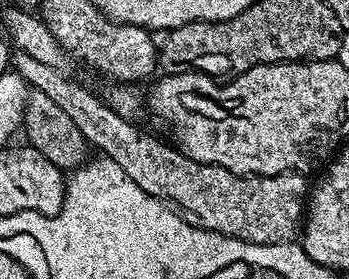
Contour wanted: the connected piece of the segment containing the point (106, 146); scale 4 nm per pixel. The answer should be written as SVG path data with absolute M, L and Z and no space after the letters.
M21 53L16 58L16 71L30 88L44 92L69 115L95 151L116 160L116 164L120 164L120 168L124 168L126 175L140 184L144 192L173 204L203 230L252 244L263 244L264 240L277 238L293 242L303 233L304 215L308 210L307 175L293 173L255 178L233 174L210 162L197 162L169 141L161 142L156 135L145 134L140 127L133 126L131 119L118 115L103 99L101 102L80 83L65 78L63 71L40 64L34 57Z

